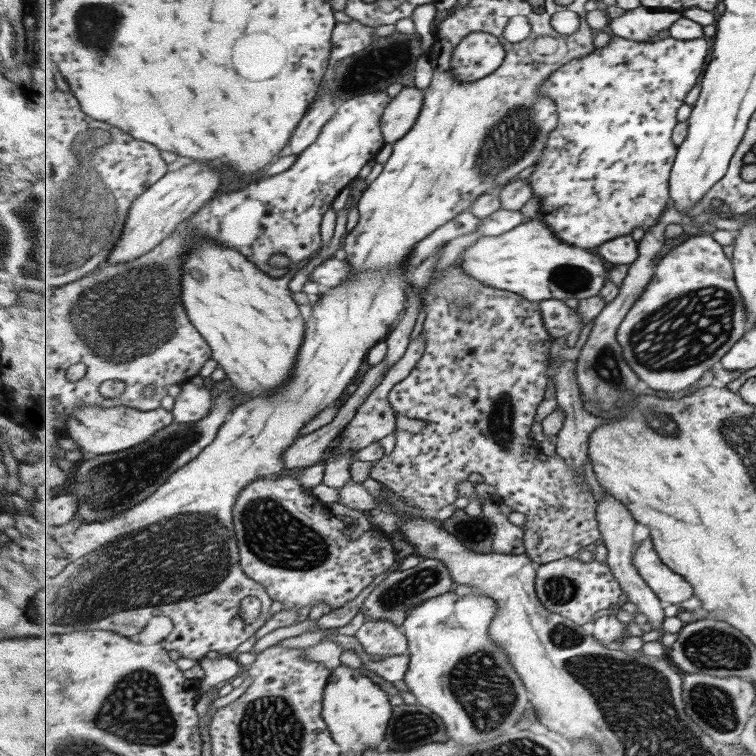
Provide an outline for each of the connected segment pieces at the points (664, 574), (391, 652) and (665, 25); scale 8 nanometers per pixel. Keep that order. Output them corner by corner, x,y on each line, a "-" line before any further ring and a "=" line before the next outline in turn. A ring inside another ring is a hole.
651,537
638,544
634,566
665,604
681,604
695,594
694,586
661,560
=
367,620
359,629
359,641
365,652
381,658
401,655
409,648
406,634
390,620
=
641,4
609,20
607,29
612,34
629,40
647,42
654,40
661,30
668,31
681,17
683,17
682,12
652,10

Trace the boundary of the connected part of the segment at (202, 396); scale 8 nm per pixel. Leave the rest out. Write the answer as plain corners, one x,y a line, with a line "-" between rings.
197,375
179,385
182,389
176,396
172,410
174,420
180,424
193,424
203,420
214,402
203,377

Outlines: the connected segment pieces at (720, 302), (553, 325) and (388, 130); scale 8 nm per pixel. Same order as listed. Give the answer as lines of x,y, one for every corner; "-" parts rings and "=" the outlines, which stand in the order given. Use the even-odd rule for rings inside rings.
713,234
687,238
657,264
659,266
656,266
654,274
655,284
651,282
645,287
647,290
643,290
641,300
629,310
617,336
625,350
625,360
641,376
643,382
647,382
655,390
679,392
693,386
703,378
705,372
719,366
734,344
746,335
747,310
735,278
733,260
725,256
723,244
=
543,300
539,304
547,332
557,338
566,338
571,348
578,345
584,330
579,311
569,308
563,300
=
405,87
390,102
382,116
382,129
386,143
401,140
418,122
426,100
425,90

